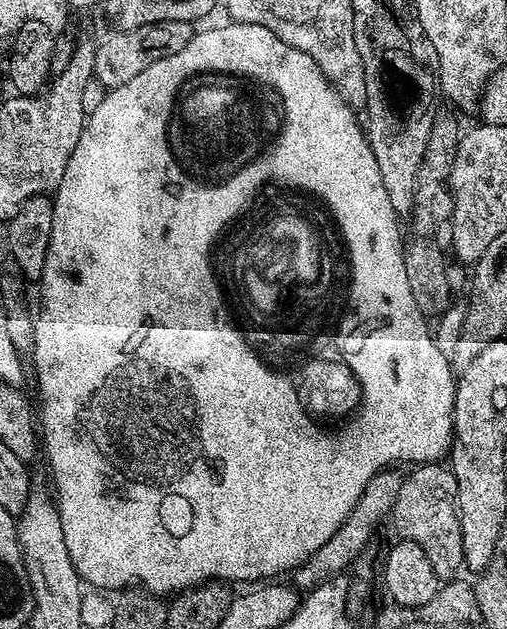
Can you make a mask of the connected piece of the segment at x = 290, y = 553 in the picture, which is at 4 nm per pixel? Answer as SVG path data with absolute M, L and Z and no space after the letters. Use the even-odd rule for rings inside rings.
M242 21L228 24L221 25L218 29L205 29L202 33L201 30L194 32L193 38L189 40L187 47L183 47L183 51L175 51L175 55L167 55L167 59L159 59L159 63L151 63L147 67L147 71L139 71L139 75L135 75L135 79L131 79L131 83L123 83L123 87L115 87L108 90L103 103L99 103L99 107L95 107L95 111L86 116L85 126L79 135L79 143L75 143L75 151L71 151L71 159L67 159L67 171L63 171L63 179L57 184L57 188L51 197L53 202L51 239L47 247L47 263L43 263L43 271L39 282L39 288L41 288L41 310L35 313L33 348L31 350L33 365L37 368L37 389L41 392L39 433L43 438L43 457L45 453L46 459L49 460L49 469L53 472L53 485L57 488L55 504L58 515L61 516L63 538L67 545L71 563L74 564L74 569L82 582L89 584L90 581L91 584L98 585L101 589L117 591L122 587L129 587L136 583L138 586L148 589L150 593L176 595L184 590L193 589L197 585L204 585L205 582L214 579L220 579L226 583L234 583L233 581L261 583L266 579L276 578L273 577L276 573L281 573L284 569L292 571L297 566L302 565L308 557L315 555L315 551L319 551L319 547L323 547L323 543L327 543L327 539L331 539L331 535L335 535L335 531L339 531L339 527L345 522L347 515L351 515L355 503L359 503L367 483L375 474L396 466L398 464L396 461L413 461L409 463L440 462L448 454L453 444L453 404L455 403L455 391L457 390L455 370L450 358L436 345L436 339L431 332L431 325L425 322L428 321L426 314L422 313L415 303L415 295L411 295L411 283L407 283L403 233L401 237L400 231L397 230L399 218L397 212L391 207L391 199L387 199L387 187L383 187L383 175L379 175L379 163L375 161L375 151L371 151L369 139L362 122L359 117L357 121L356 115L353 114L356 113L354 106L350 105L345 98L339 96L336 89L325 80L323 71L315 63L315 59L311 59L311 55L307 55L303 51L283 43L283 39L279 39L271 30L262 25L252 25ZM261 137L273 137L273 145L269 145L269 153L261 153ZM277 177L281 177L284 181L297 181L297 185L309 185L309 189L317 189L317 193L325 193L325 197L329 197L329 205L333 205L333 209L337 209L337 217L341 217L341 225L345 225L345 231L341 229L341 225L337 221L333 221L329 205L313 203L307 195L299 195L293 187L283 189L277 183ZM351 245L353 245L353 261L357 265L357 289L353 297L353 301L357 305L357 313L355 316L349 317L349 321L345 321L343 344L345 350L347 350L347 363L354 364L353 369L357 369L357 373L361 373L361 381L365 381L365 409L361 417L358 417L358 422L349 426L349 430L346 433L329 437L326 433L320 433L319 429L313 429L313 425L309 425L305 408L296 399L290 400L289 409L293 414L290 417L284 417L284 407L277 405L277 393L279 394L277 380L273 378L272 374L263 373L261 365L256 365L253 353L249 353L249 349L245 349L245 345L241 345L241 340L237 337L237 333L233 333L233 329L229 329L229 325L225 325L225 320L219 315L219 307L213 302L213 295L219 295L219 293L225 293L225 291L233 289L233 279L223 279L229 273L255 273L255 265L257 265L259 257L265 257L267 271L277 275L277 277L283 277L283 279L279 279L283 283L314 285L314 287L320 287L320 289L353 289L353 279L351 277L355 277L355 267L351 267L351 251L349 251ZM205 257L207 257L207 265L221 267L221 273L213 275L212 283L209 282L209 269L205 269Z

